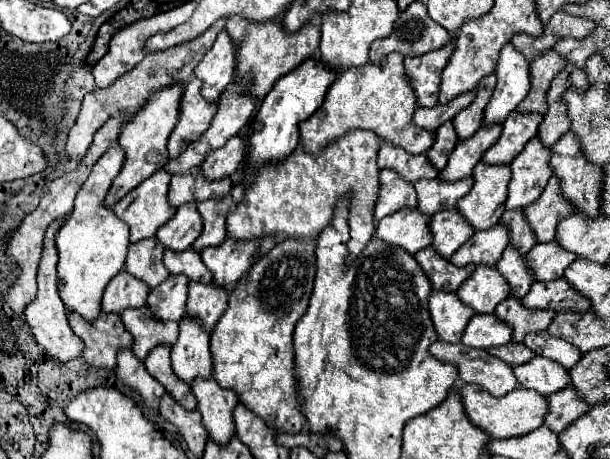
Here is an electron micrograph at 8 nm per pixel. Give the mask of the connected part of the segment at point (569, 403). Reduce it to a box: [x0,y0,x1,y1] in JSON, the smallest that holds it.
[544,384,590,434]

